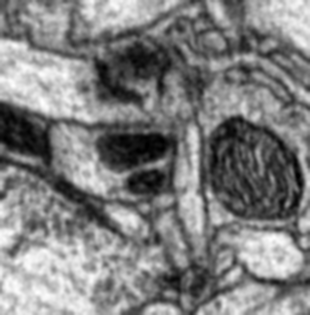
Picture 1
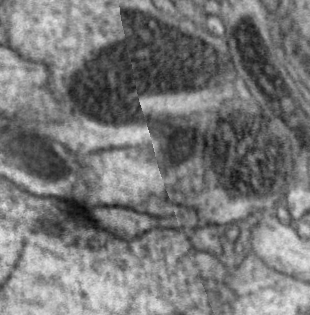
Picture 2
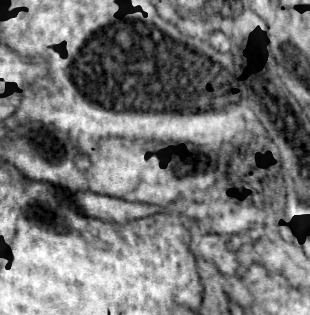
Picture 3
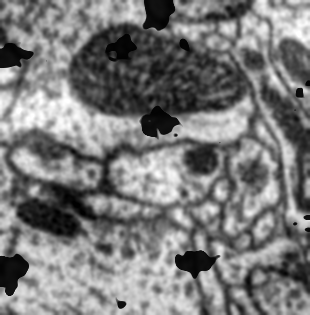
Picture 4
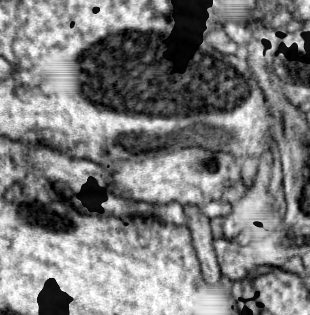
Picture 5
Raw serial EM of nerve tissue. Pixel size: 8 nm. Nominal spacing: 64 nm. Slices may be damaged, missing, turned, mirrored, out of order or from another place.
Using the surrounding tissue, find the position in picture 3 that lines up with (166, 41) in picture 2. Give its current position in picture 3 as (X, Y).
(171, 56)

